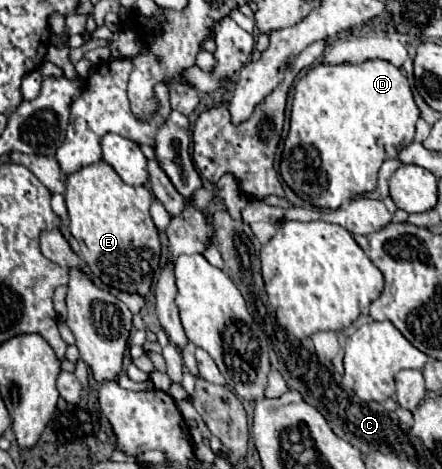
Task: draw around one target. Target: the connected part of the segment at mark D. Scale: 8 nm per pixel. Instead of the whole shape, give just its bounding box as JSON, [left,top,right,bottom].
[281,59,419,209]

